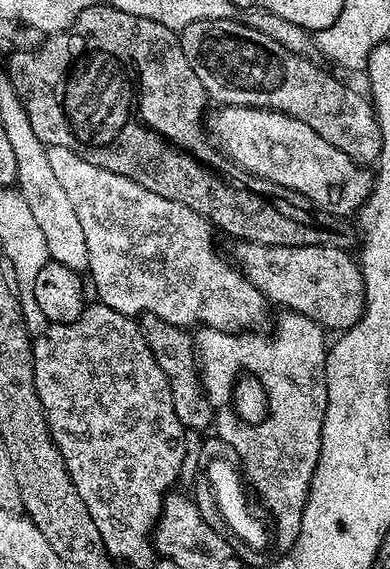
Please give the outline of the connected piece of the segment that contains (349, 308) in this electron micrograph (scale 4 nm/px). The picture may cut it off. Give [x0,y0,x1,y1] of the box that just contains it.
[236,242,363,333]

